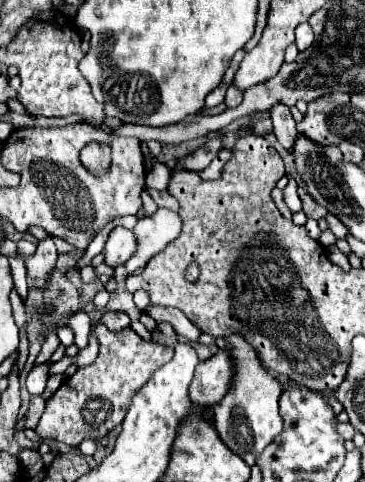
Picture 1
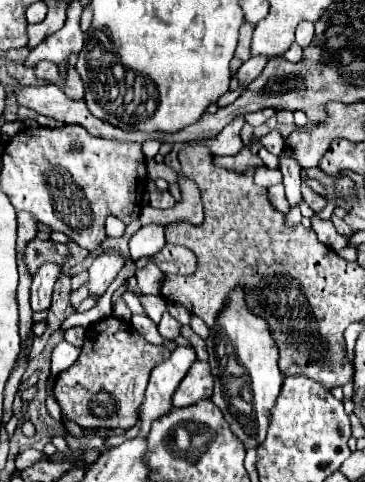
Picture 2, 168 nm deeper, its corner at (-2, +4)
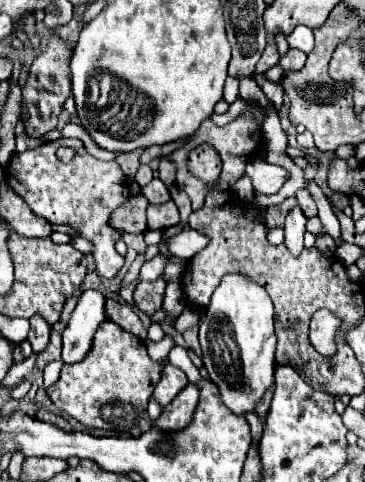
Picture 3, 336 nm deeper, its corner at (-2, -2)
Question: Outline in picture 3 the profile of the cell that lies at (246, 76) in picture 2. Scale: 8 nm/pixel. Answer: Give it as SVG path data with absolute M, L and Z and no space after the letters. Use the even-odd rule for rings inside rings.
M266 46L266 50L262 52L262 58L258 60L258 64L256 64L256 68L254 68L254 74L264 74L268 68L272 68L272 66L276 66L278 64L278 50L276 50L276 46Z

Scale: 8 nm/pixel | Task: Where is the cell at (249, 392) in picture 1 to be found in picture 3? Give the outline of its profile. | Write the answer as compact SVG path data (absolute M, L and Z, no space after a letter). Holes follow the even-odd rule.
M226 274L214 290L210 306L202 312L200 346L204 368L218 386L222 402L238 416L252 412L264 392L274 386L276 334L268 292L244 274Z

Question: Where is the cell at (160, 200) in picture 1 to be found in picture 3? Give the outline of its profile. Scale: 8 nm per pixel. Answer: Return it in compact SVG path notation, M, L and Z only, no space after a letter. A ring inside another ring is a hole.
M172 200L164 202L164 204L150 204L148 206L148 228L150 230L168 228L168 226L178 224L178 222L180 222L178 208Z

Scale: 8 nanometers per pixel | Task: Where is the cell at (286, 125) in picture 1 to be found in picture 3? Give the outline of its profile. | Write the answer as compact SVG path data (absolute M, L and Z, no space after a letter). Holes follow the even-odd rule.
M294 206L284 222L284 232L286 232L286 246L290 252L300 254L304 248L304 232L306 232L306 216L300 210L300 206Z

